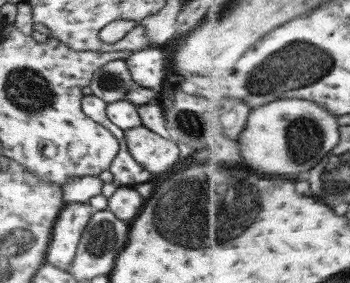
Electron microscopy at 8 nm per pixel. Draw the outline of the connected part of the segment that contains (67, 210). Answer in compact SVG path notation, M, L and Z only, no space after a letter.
M88 202L66 203L62 207L46 250L47 262L55 266L70 265L73 262L83 231L94 211Z

